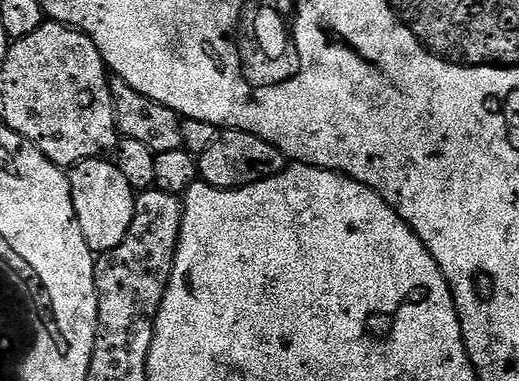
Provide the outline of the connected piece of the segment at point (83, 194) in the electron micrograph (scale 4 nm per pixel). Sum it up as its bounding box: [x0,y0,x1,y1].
[68,157,137,255]

